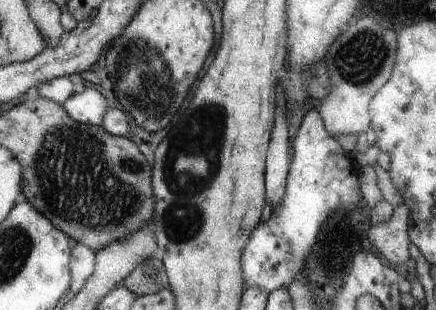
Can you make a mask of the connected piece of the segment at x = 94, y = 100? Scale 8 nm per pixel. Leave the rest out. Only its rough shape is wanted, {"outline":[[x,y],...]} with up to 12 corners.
{"outline":[[93,88],[62,106],[76,122],[103,125],[105,96]]}

